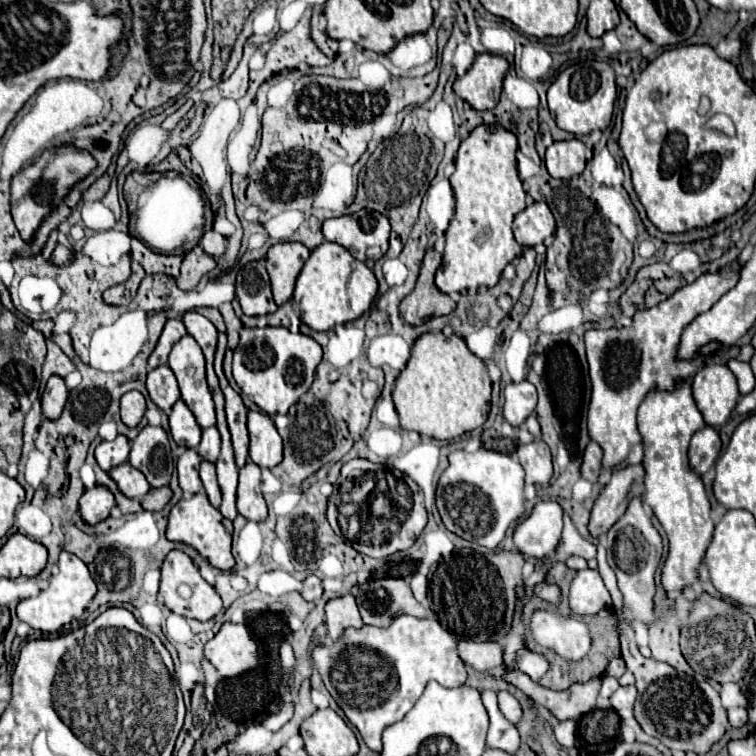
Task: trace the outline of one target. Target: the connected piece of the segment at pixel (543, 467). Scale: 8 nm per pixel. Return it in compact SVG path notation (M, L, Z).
M533 440L531 444L519 444L519 462L525 470L525 482L535 486L547 486L553 476L551 450L543 440Z

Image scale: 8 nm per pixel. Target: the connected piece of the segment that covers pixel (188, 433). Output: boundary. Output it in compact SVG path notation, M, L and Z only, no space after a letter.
M179 400L173 406L173 412L169 416L169 428L171 428L171 438L177 442L177 446L185 446L193 450L199 446L201 428L183 400Z

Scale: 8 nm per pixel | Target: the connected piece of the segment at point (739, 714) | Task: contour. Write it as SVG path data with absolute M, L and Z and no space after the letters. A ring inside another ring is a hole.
M729 708L727 714L729 714L729 724L733 728L741 728L747 724L747 710L745 708Z

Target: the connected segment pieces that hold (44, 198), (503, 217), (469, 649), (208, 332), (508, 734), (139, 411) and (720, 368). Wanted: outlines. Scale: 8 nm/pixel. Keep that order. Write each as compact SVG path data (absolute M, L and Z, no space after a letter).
M59 146L53 150L47 150L41 154L41 158L31 164L29 168L23 168L13 176L11 182L11 214L17 230L21 232L23 240L31 240L35 230L39 228L41 220L61 204L63 196L69 192L69 188L83 180L93 168L97 166L95 158L85 150L75 150L71 146Z
M477 126L461 142L457 156L455 156L455 172L449 178L453 192L455 192L457 208L455 208L455 216L449 222L449 228L445 234L447 242L445 242L443 262L435 274L435 284L441 292L453 294L453 292L461 292L467 288L479 288L479 286L493 288L499 282L503 268L513 258L522 254L523 248L515 242L513 230L511 230L513 218L517 212L525 208L525 196L527 196L521 186L521 178L517 174L515 154L517 154L517 138L511 132L503 130L501 126Z
M463 640L459 642L457 648L459 648L461 660L473 666L475 670L491 670L503 664L503 646L499 642Z
M185 312L181 320L187 328L187 334L191 334L203 350L206 361L206 378L207 372L209 372L209 378L215 378L213 362L215 346L217 346L217 328L205 316L197 312Z
M485 690L481 694L483 706L487 708L489 714L489 732L487 732L487 746L497 748L509 754L515 754L519 748L519 732L517 728L505 720L505 716L497 708L497 694L491 690Z
M131 390L121 398L121 420L125 426L135 428L145 414L145 398L141 392Z
M709 362L693 378L693 396L705 424L723 426L739 398L737 380L725 364Z

